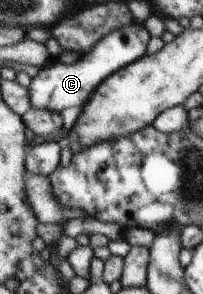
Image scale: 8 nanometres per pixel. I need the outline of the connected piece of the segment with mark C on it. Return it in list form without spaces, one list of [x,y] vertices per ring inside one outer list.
[[[135,23],[106,36],[92,48],[92,51],[82,54],[75,64],[61,64],[53,61],[50,66],[41,70],[30,86],[34,107],[58,113],[76,106],[84,108],[92,101],[95,91],[99,90],[108,78],[145,58],[149,54],[152,40],[145,26]]]

